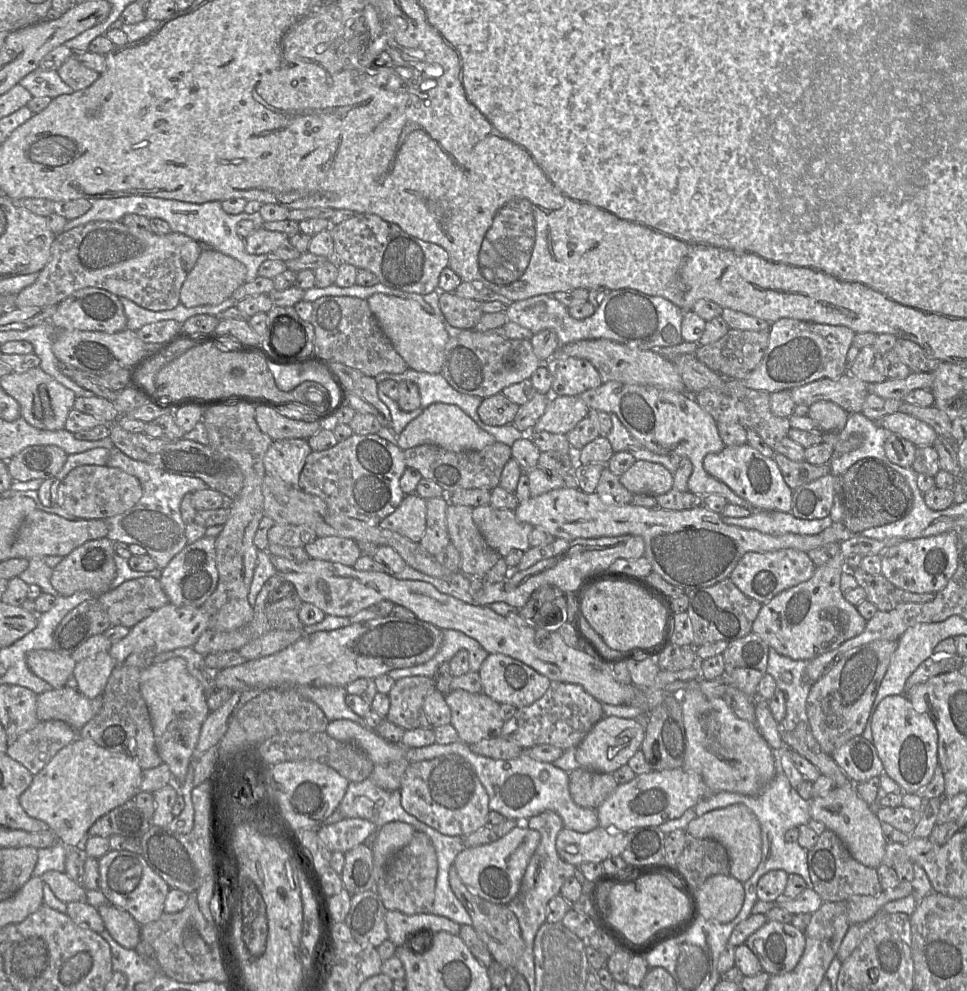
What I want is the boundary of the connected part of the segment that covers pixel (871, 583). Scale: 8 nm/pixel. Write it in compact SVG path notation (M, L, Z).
M858 568L850 572L858 586L865 590L866 600L873 603L879 611L890 611L899 604L893 595L896 588L883 575L870 575Z

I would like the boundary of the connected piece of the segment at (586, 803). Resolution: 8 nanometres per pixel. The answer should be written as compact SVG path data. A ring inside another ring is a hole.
M579 767L568 772L569 791L573 801L584 808L598 806L619 785L612 773Z

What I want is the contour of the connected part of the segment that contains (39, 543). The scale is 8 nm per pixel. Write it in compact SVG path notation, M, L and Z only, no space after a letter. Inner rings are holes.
M34 509L22 521L11 548L11 558L65 557L84 543L107 536L108 526L104 519L79 519L76 521Z

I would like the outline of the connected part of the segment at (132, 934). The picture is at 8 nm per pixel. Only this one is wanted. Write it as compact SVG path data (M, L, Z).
M111 904L101 905L97 910L113 939L125 948L135 950L141 940L141 926L133 916Z

